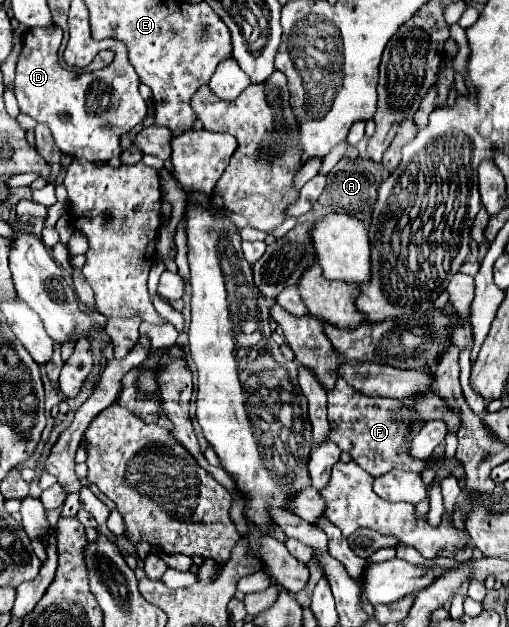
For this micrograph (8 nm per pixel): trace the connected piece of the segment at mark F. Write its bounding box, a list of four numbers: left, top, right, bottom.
[329,380,427,476]

